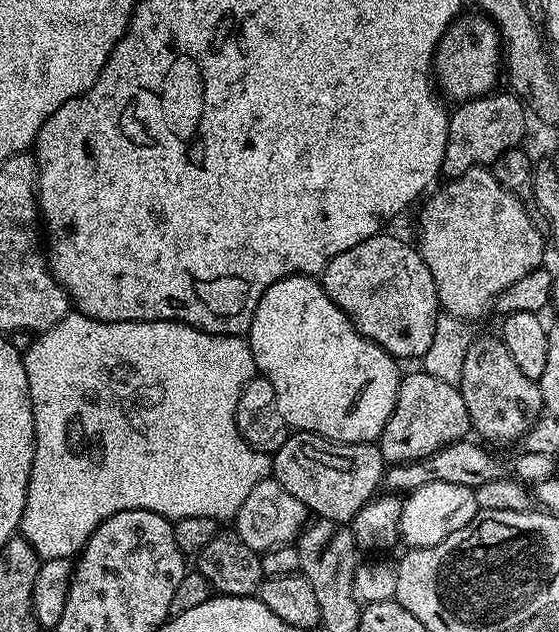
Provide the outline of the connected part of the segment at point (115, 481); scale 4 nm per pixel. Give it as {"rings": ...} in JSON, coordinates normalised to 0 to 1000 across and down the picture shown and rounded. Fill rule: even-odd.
{"rings":[[[123,495],[88,524],[73,524],[41,557],[43,582],[54,609],[57,658],[64,680],[64,709],[54,742],[54,761],[47,774],[47,799],[39,812],[34,845],[61,869],[73,884],[129,884],[150,870],[154,856],[204,812],[254,805],[283,812],[290,820],[313,824],[333,818],[376,818],[388,824],[420,823],[433,793],[447,782],[454,767],[485,750],[485,722],[463,715],[436,696],[420,672],[420,649],[426,647],[428,625],[460,592],[458,573],[442,535],[428,530],[377,530],[331,511],[302,505],[283,508],[175,508],[141,495]]]}

